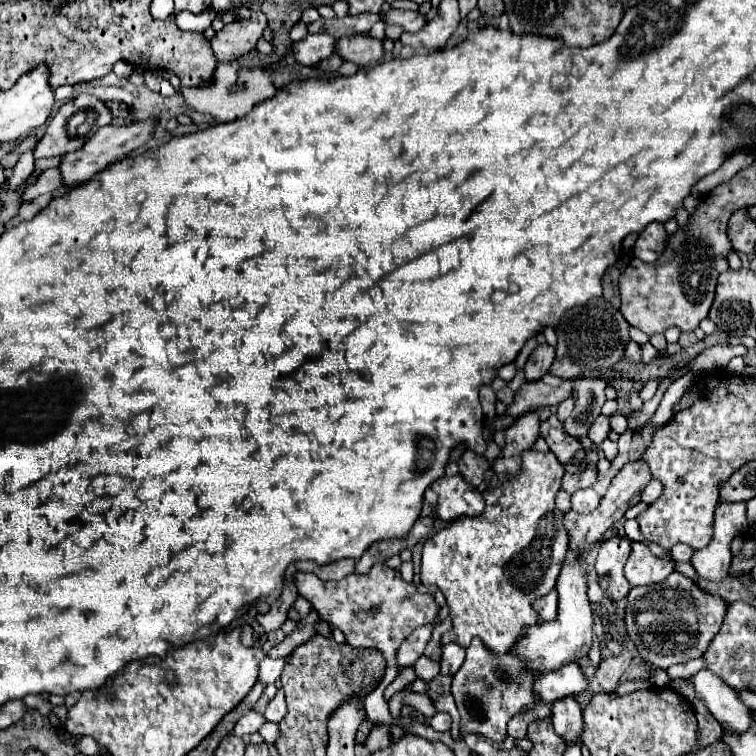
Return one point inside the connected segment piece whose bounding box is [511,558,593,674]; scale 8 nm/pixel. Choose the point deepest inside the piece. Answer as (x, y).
(546, 646)

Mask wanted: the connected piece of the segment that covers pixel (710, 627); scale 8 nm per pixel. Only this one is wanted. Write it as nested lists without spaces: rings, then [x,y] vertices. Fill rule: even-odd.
[[[673,572],[661,584],[631,588],[627,596],[625,624],[627,624],[627,634],[637,644],[641,658],[651,660],[651,664],[655,664],[657,668],[667,670],[673,664],[689,662],[705,654],[705,648],[709,646],[711,638],[721,628],[725,610],[727,606],[719,596],[701,592],[689,578],[685,578],[679,572]],[[667,590],[671,590],[671,596],[667,596],[669,594]],[[663,638],[667,638],[667,642],[673,644],[673,648],[649,648],[645,644],[645,640],[649,642],[657,640],[659,644],[663,644],[665,642]]]

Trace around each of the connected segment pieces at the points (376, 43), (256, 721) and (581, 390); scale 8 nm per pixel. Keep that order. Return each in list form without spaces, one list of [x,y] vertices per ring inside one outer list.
[[[361,34],[339,38],[337,52],[343,60],[349,60],[359,66],[365,66],[369,62],[379,62],[385,54],[381,40],[371,36],[361,36]]]
[[[247,712],[245,716],[241,716],[239,718],[239,722],[235,724],[235,730],[233,730],[233,734],[237,734],[237,736],[241,736],[241,738],[249,738],[253,732],[257,732],[261,726],[265,724],[265,718],[261,716],[261,714],[257,714],[257,712]]]
[[[579,376],[577,388],[573,388],[573,400],[575,408],[573,414],[565,420],[565,430],[573,436],[585,436],[589,430],[589,424],[601,414],[601,406],[605,402],[605,380],[597,376]]]

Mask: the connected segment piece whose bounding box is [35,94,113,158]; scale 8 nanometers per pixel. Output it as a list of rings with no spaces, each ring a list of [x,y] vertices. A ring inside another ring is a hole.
[[[81,94],[73,100],[69,100],[67,104],[63,104],[55,118],[49,122],[47,130],[45,130],[45,136],[37,142],[35,146],[35,158],[51,158],[51,156],[65,156],[69,152],[75,152],[75,150],[81,150],[83,144],[105,124],[111,124],[113,116],[109,112],[109,108],[95,96],[91,94]]]

